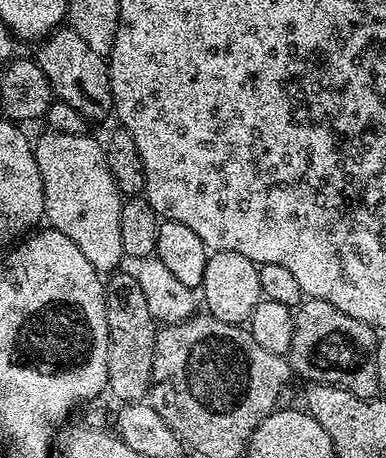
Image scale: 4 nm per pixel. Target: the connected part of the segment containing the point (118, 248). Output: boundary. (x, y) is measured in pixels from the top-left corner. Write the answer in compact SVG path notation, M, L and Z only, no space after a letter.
M45 133L34 144L44 191L43 219L66 234L97 272L111 274L125 263L126 257L122 250L122 197L104 157L105 145L92 134Z

